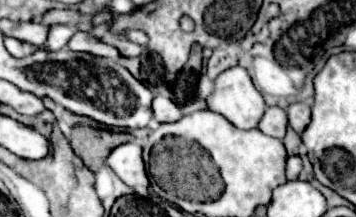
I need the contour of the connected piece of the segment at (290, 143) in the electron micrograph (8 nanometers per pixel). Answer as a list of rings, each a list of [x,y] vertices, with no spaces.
[[[288,129],[286,137],[284,137],[284,147],[286,147],[288,155],[296,155],[298,153],[298,145],[300,145],[300,135],[294,129]]]

